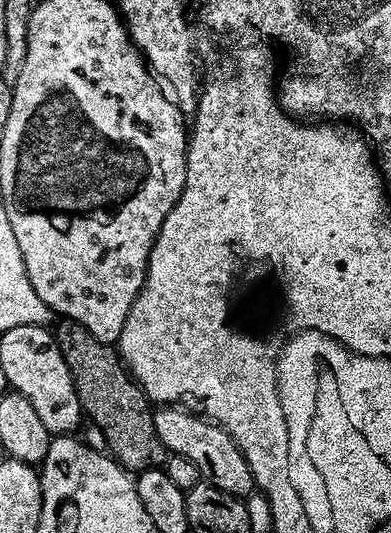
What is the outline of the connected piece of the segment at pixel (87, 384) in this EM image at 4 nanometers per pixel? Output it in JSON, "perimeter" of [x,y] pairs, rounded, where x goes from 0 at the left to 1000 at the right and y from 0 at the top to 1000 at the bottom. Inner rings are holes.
{"perimeter":[[[179,600],[153,606],[146,640],[156,668],[166,668],[166,683],[176,683],[197,750],[228,792],[233,784],[230,797],[258,811],[284,857],[327,886],[409,880],[425,869],[432,846],[422,833],[412,833],[412,818],[402,818],[389,756],[315,685],[302,655],[248,638],[248,630],[207,608]]]}

